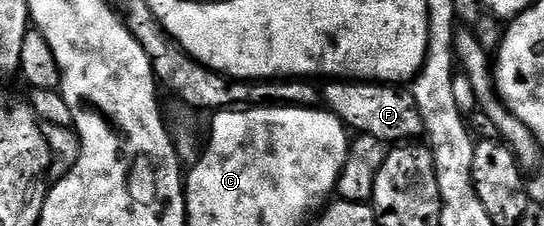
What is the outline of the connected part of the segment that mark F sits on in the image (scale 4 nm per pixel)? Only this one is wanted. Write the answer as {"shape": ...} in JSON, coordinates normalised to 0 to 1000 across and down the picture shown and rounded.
{"shape":[[[614,345],[601,372],[607,376],[592,389],[592,460],[612,496],[638,571],[667,602],[699,611],[717,646],[733,628],[754,628],[778,597],[772,487],[765,487],[765,434],[752,385],[653,363],[634,345]]]}

